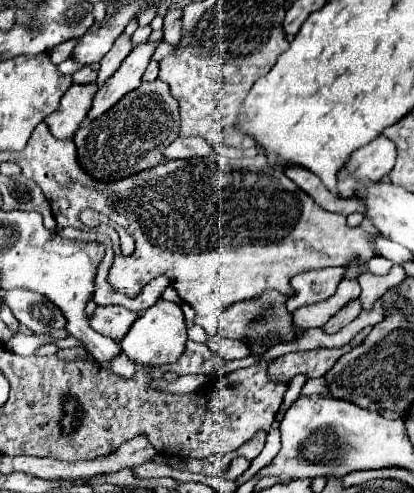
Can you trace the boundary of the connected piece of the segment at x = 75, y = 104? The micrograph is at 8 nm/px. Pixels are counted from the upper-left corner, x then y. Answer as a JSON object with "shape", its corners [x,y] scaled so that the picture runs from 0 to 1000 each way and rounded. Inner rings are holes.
{"shape":[[[174,168],[145,205],[145,217],[111,237],[121,270],[140,282],[174,282],[179,270],[193,262],[198,245],[208,241],[232,185],[237,176],[227,168]]]}

